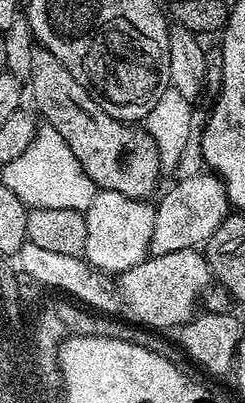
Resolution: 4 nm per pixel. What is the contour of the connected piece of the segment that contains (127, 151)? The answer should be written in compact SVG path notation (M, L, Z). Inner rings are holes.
M40 45L31 53L31 69L27 78L27 91L33 94L33 103L41 110L48 126L63 137L67 149L75 153L75 161L91 177L98 189L123 193L123 197L148 200L149 194L157 187L157 178L163 174L159 149L144 126L123 123L111 117L94 101L67 73L67 69L51 53ZM29 84L29 85L28 85Z

